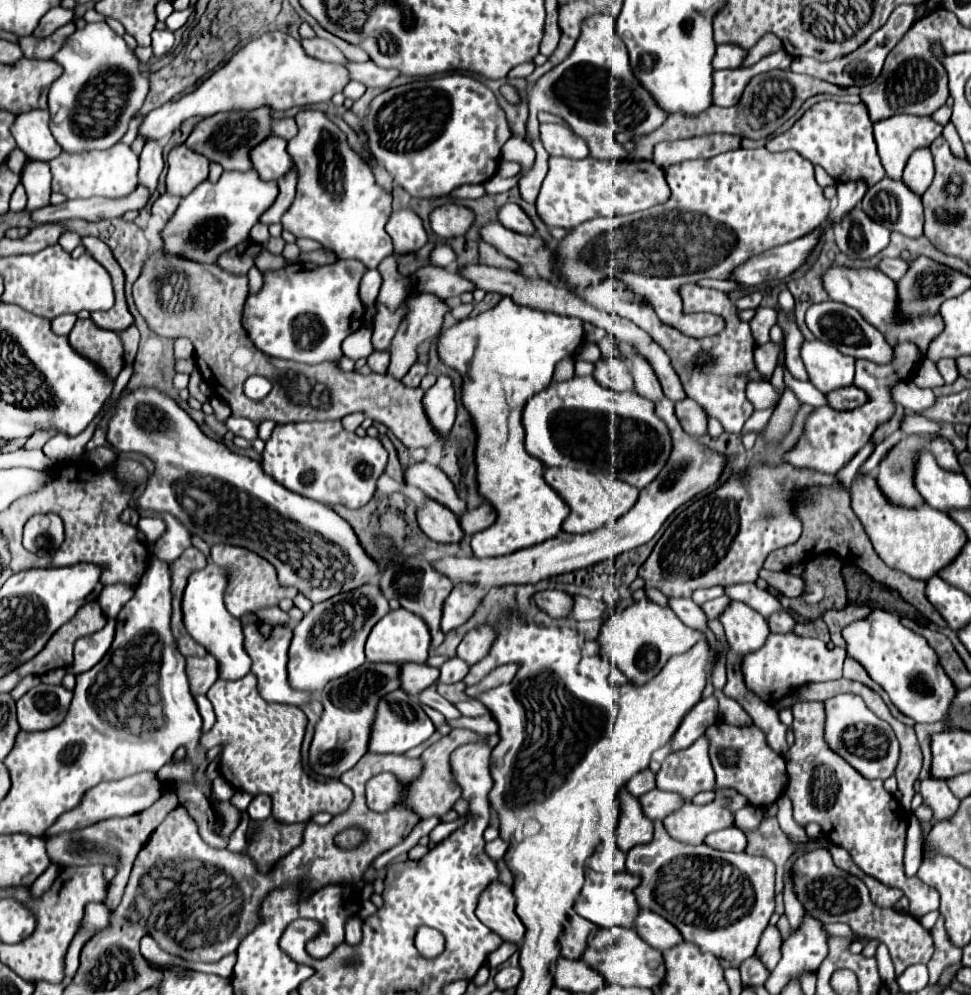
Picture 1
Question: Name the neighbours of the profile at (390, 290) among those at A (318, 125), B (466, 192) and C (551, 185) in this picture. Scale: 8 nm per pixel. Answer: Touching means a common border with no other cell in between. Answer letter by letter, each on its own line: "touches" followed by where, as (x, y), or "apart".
A: touches (383, 258)
B: apart
C: apart

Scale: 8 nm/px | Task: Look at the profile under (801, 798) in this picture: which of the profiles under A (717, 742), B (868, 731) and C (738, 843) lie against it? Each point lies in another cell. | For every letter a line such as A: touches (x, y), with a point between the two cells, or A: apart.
A: touches (786, 769)
B: touches (839, 754)
C: apart

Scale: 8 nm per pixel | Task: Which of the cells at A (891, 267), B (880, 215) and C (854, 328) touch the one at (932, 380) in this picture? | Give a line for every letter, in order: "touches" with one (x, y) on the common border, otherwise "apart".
A: apart
B: apart
C: apart

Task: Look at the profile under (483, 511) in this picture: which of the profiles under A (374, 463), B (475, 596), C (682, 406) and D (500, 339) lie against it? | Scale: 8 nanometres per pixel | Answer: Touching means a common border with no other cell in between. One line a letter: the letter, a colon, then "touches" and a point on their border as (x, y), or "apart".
A: apart
B: apart
C: apart
D: touches (493, 521)

